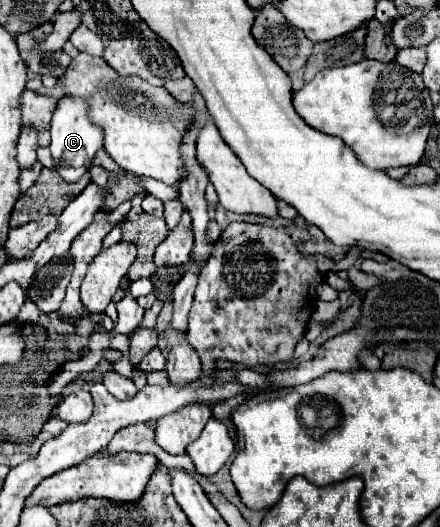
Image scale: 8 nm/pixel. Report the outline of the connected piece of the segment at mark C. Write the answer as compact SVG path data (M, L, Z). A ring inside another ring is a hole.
M67 95L63 99L59 99L59 105L53 113L49 149L53 153L55 169L57 169L57 173L61 173L61 177L65 177L65 181L77 181L77 177L81 177L91 167L95 153L103 147L103 129L99 125L95 125L87 113L89 113L87 101L67 97Z

